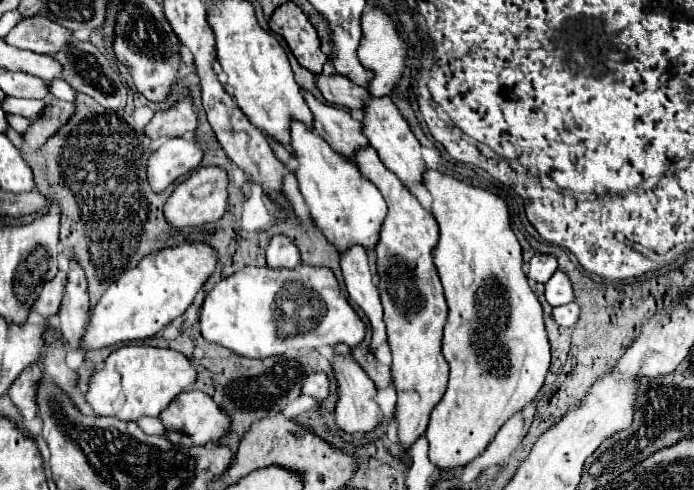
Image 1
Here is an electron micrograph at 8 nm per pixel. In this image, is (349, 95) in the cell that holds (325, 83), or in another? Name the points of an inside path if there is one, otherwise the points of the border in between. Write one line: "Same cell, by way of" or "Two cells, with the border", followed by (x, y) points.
Same cell, by way of (333, 85)

